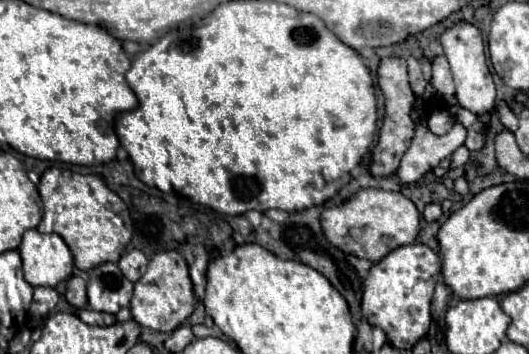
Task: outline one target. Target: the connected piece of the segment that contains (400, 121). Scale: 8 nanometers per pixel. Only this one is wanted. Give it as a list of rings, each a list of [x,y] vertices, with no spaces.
[[[382,58],[380,68],[378,68],[378,86],[384,94],[386,100],[386,116],[384,116],[384,124],[380,128],[380,140],[372,152],[372,164],[370,164],[370,172],[374,176],[390,176],[398,170],[400,158],[402,154],[410,148],[412,136],[414,136],[414,122],[410,118],[410,110],[414,106],[414,92],[410,90],[408,84],[408,68],[406,68],[406,60],[404,58]]]

